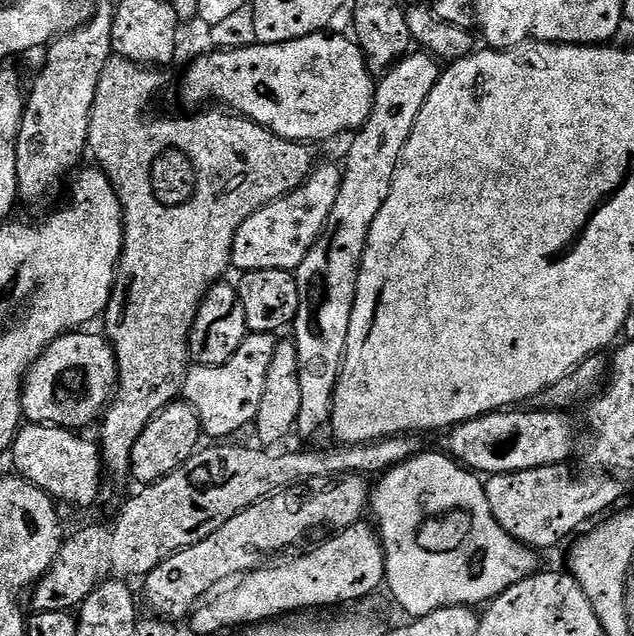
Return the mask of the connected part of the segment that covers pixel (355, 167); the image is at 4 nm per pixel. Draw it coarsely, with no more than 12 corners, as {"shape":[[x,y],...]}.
{"shape":[[439,74],[377,80],[322,236],[297,269],[297,438],[329,424],[372,221]]}

